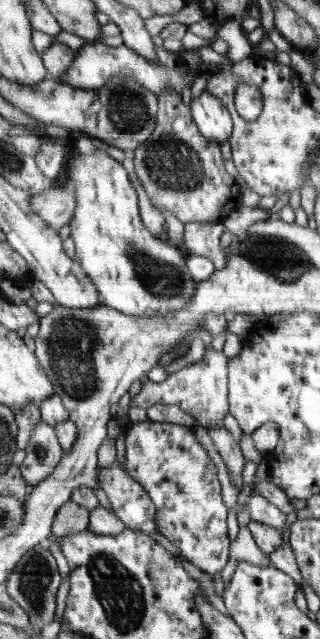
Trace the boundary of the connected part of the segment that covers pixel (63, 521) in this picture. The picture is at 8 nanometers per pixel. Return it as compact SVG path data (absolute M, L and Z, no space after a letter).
M67 500L59 509L53 521L52 533L60 540L65 534L76 534L87 530L90 511L77 503Z

